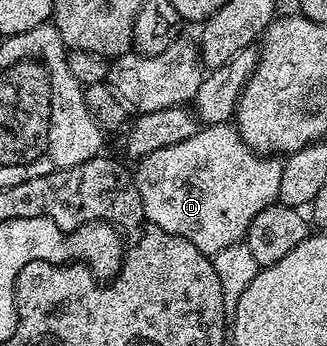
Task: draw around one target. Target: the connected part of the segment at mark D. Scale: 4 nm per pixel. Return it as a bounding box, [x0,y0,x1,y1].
[133,122,283,249]

